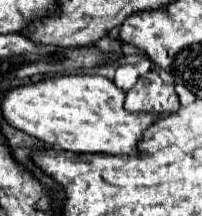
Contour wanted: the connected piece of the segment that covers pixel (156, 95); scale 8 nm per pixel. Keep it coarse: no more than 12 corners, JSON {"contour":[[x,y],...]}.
{"contour":[[159,72],[127,92],[129,112],[173,114],[179,98]]}

